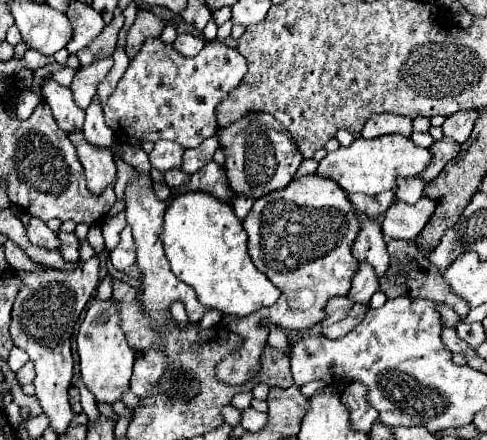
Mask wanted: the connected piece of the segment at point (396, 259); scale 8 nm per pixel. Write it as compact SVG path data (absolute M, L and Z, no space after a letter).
M390 239L388 241L388 253L390 253L390 267L380 279L380 291L384 291L388 299L394 299L394 297L400 297L400 295L424 297L424 299L430 299L434 303L450 305L458 313L460 319L464 319L468 315L470 305L450 289L450 285L448 285L448 281L444 281L440 269L424 257L424 253L416 247L414 241Z

